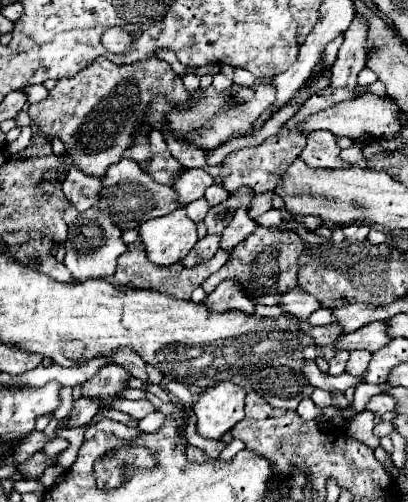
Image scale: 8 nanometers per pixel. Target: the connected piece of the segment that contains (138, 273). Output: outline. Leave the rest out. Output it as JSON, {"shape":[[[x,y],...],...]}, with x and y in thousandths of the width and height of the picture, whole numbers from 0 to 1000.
{"shape":[[[316,492],[297,512],[292,512],[292,532],[282,540],[282,548],[267,556],[277,560],[282,568],[306,568],[306,572],[336,572],[336,576],[380,576],[380,580],[395,580],[395,584],[414,584],[434,596],[468,596],[468,584],[478,572],[488,572],[517,544],[537,540],[561,516],[561,500],[542,496],[532,500],[512,520],[498,520],[478,532],[449,532],[444,524],[429,524],[429,528],[414,528],[414,532],[395,532],[395,528],[380,528],[360,516],[355,500],[346,496],[331,496],[331,492]]]}

